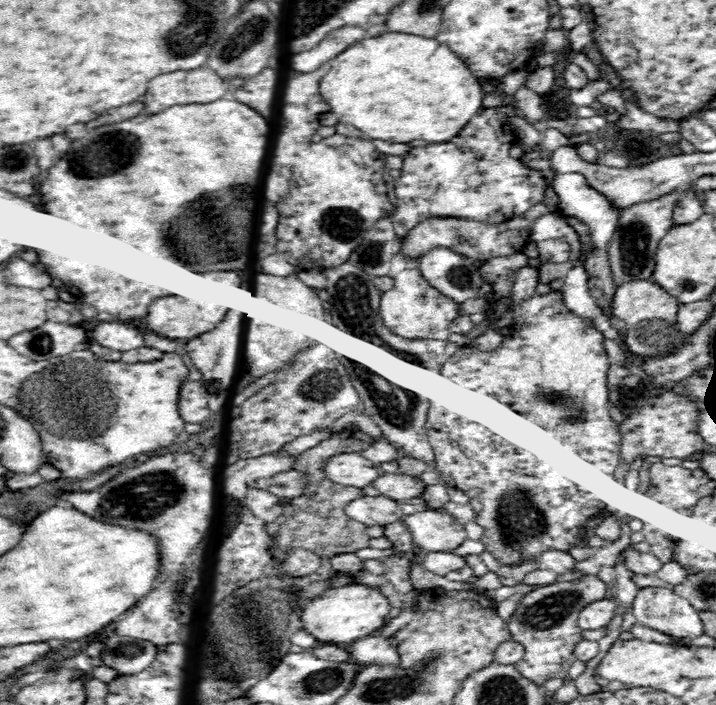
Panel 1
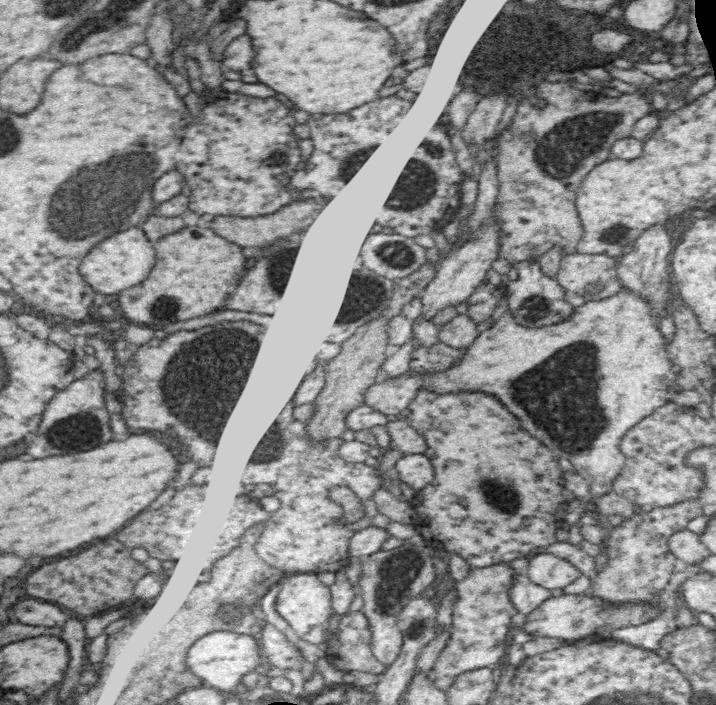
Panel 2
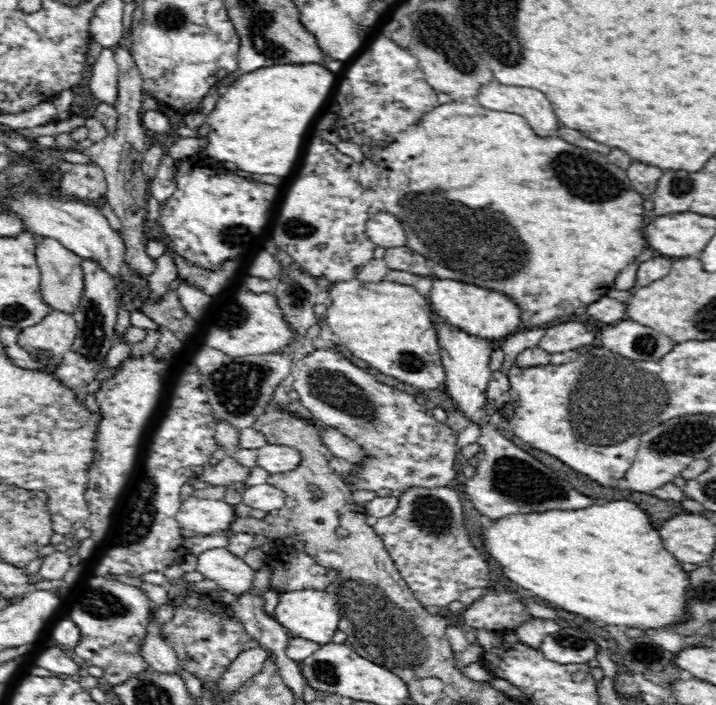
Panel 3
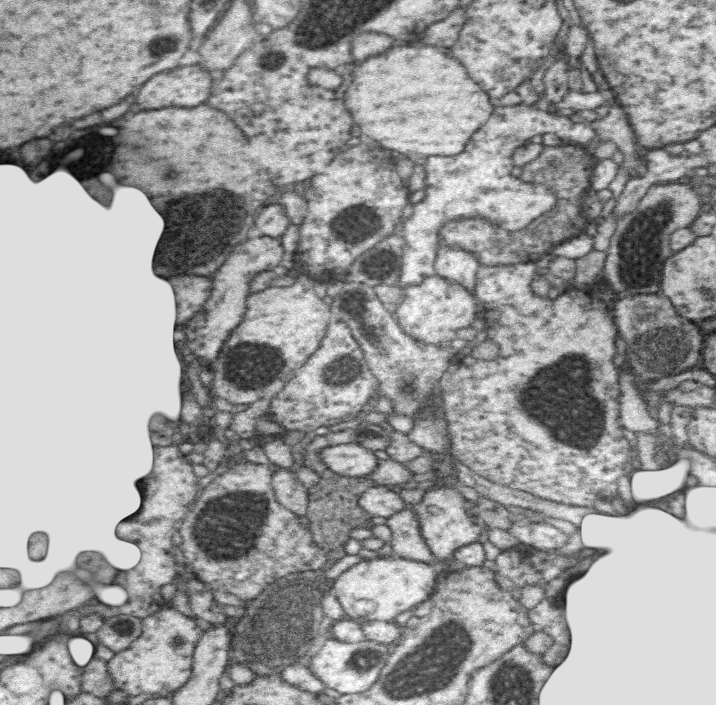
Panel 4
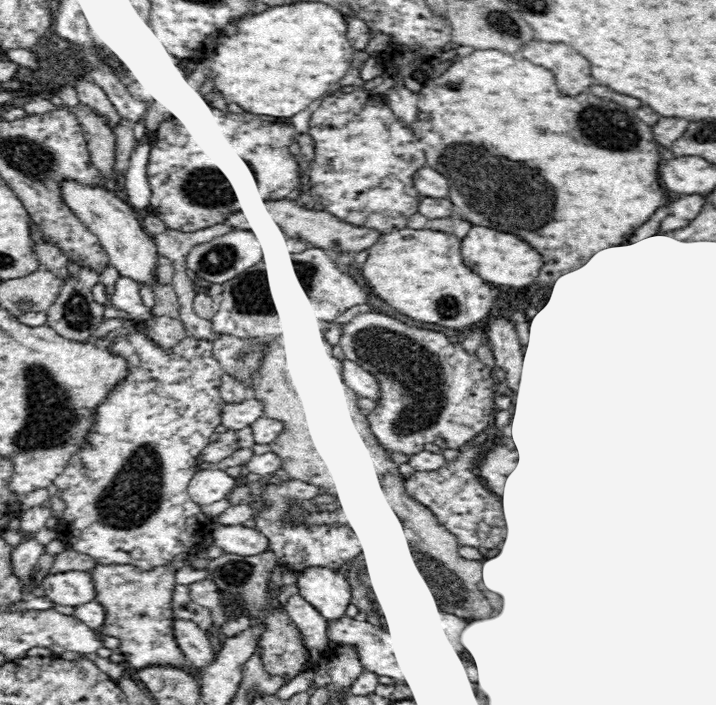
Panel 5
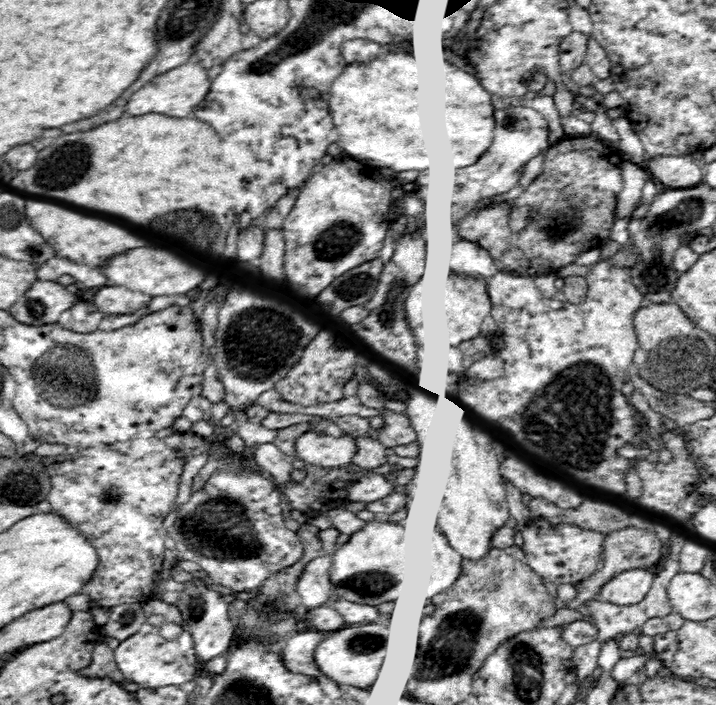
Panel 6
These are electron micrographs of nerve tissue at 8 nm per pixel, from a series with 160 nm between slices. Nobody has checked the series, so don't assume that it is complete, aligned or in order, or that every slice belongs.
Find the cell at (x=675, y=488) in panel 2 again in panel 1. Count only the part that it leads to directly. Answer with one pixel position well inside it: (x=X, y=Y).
(x=674, y=491)

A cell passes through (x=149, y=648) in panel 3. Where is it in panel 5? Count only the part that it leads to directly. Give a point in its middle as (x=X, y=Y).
(x=192, y=642)

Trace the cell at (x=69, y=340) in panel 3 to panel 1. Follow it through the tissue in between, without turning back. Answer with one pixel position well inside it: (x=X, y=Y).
(x=651, y=318)

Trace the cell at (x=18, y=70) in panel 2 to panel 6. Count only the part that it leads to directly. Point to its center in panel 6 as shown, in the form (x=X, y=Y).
(x=179, y=92)

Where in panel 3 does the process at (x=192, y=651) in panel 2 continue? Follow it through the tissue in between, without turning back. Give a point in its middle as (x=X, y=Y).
(x=332, y=668)

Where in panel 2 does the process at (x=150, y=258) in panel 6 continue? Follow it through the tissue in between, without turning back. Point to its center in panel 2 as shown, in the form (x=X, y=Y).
(x=119, y=263)

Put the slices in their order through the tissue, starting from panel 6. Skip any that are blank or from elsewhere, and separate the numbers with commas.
6, 4, 1, 3, 5, 2

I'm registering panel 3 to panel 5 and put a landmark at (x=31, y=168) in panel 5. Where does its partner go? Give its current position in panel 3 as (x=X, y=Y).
(x=54, y=211)

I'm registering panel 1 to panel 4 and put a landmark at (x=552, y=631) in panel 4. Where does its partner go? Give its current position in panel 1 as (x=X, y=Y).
(x=542, y=637)

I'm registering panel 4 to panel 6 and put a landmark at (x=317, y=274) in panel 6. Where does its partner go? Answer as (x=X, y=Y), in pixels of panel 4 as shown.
(x=340, y=246)

